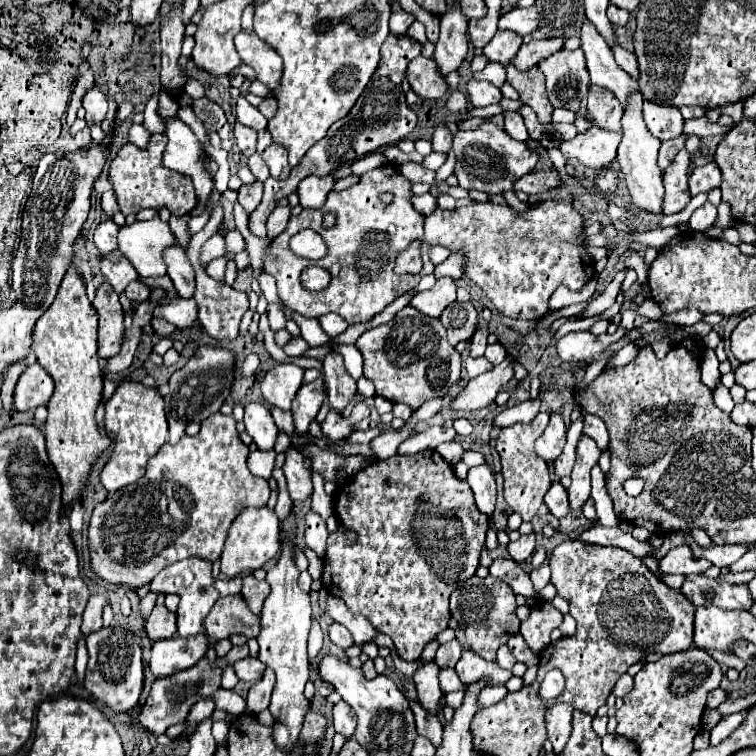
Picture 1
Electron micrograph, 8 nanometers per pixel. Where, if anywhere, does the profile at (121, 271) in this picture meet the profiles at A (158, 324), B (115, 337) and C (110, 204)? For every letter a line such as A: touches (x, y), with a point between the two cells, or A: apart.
A: apart
B: touches (112, 286)
C: apart

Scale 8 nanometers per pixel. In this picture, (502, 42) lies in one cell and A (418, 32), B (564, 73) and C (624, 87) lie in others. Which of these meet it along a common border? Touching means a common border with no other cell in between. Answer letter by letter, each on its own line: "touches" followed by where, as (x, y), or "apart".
A: apart
B: apart
C: apart

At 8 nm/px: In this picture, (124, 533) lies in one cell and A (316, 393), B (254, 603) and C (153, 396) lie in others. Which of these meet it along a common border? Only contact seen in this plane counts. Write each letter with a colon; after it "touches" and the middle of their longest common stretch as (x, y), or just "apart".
A: apart
B: apart
C: touches (143, 474)

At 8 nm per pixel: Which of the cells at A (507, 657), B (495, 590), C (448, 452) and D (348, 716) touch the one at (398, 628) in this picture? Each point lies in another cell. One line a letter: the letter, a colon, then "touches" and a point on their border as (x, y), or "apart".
A: apart
B: touches (455, 590)
C: touches (443, 458)
D: apart

